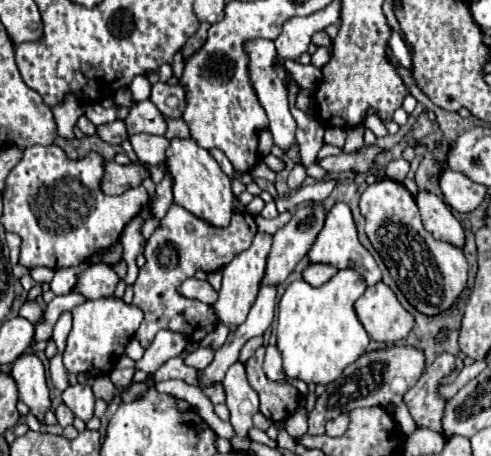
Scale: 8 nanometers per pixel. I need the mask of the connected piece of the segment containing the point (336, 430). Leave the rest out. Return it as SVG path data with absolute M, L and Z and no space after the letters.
M341 414L341 416L337 416L325 424L327 436L343 436L347 426L349 426L349 414Z

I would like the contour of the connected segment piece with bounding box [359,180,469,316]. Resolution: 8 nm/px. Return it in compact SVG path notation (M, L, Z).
M379 182L367 186L361 194L361 214L365 216L365 234L383 258L391 278L405 294L411 306L425 316L449 310L467 286L467 260L463 250L435 240L421 224L415 198L399 182Z

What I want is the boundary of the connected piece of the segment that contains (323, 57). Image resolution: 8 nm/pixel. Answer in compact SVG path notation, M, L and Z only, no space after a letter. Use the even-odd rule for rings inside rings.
M321 46L313 56L311 56L311 64L317 68L323 68L323 64L327 64L327 60L331 58L331 48L329 46Z

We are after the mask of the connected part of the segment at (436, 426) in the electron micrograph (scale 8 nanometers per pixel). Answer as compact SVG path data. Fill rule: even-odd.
M445 352L437 356L433 364L427 366L427 370L417 380L417 384L404 395L404 402L411 418L419 426L427 426L429 430L443 434L441 418L443 418L443 408L447 400L439 396L437 389L439 382L453 372L455 372L455 356Z

